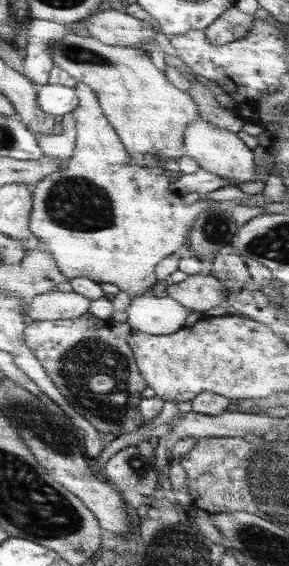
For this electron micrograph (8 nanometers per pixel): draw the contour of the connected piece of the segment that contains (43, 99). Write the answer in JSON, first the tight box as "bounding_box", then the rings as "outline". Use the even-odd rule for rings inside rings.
{"bounding_box":[37,83,78,117],"outline":[[[46,83],[38,87],[37,101],[42,112],[56,117],[73,112],[78,104],[78,97],[73,88]]]}

